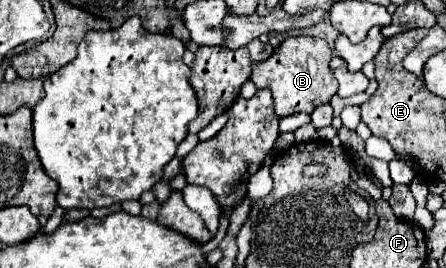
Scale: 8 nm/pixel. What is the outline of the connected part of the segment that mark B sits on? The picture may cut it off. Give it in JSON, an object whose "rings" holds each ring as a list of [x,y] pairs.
{"rings":[[[285,37],[283,43],[273,51],[273,55],[253,65],[251,81],[259,89],[271,89],[275,101],[275,113],[279,117],[287,117],[293,113],[311,113],[319,105],[329,103],[329,99],[337,93],[337,79],[329,69],[329,61],[333,57],[327,41],[319,37]]]}

